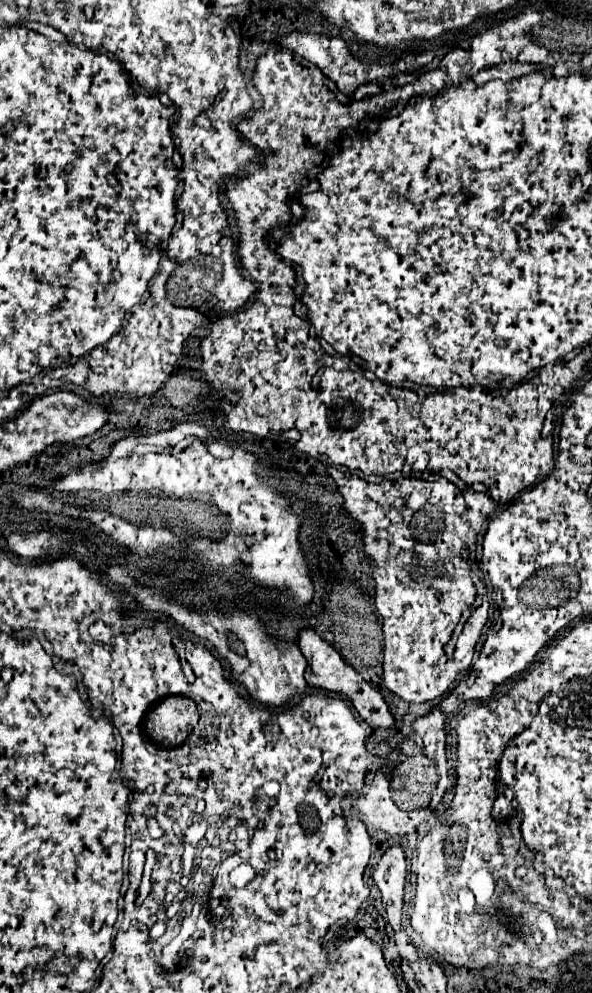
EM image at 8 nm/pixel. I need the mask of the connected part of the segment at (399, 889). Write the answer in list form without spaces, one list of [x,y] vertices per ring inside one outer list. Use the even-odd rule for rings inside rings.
[[[393,845],[381,855],[379,863],[375,865],[373,881],[381,891],[381,899],[387,909],[387,919],[397,933],[401,931],[405,877],[407,877],[407,869],[405,869],[404,850],[401,845]]]

